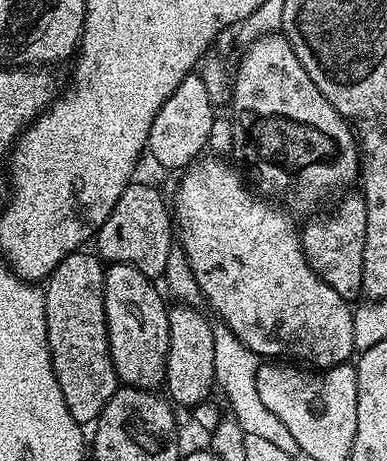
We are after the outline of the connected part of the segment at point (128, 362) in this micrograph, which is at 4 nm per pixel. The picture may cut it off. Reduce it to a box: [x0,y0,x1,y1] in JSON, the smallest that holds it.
[105,264,169,389]

